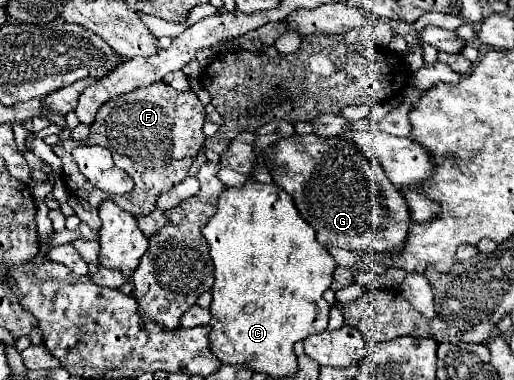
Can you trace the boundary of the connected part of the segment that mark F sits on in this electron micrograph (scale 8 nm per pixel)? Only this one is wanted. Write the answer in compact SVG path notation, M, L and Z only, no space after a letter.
M164 82L150 84L148 88L138 88L130 94L116 96L110 102L102 104L96 112L96 120L90 126L90 136L80 142L68 140L60 146L52 146L54 154L64 164L64 180L72 196L88 200L96 206L96 194L92 196L88 184L84 184L82 176L78 176L78 166L72 160L72 148L84 144L98 144L110 150L128 152L128 162L138 162L138 172L132 172L130 178L134 180L134 190L128 196L106 196L98 192L98 202L112 198L120 208L126 208L134 216L146 216L154 210L154 204L162 192L172 190L188 176L188 168L192 166L198 150L202 148L206 136L202 134L206 112L202 102L198 100L196 92L178 92Z

